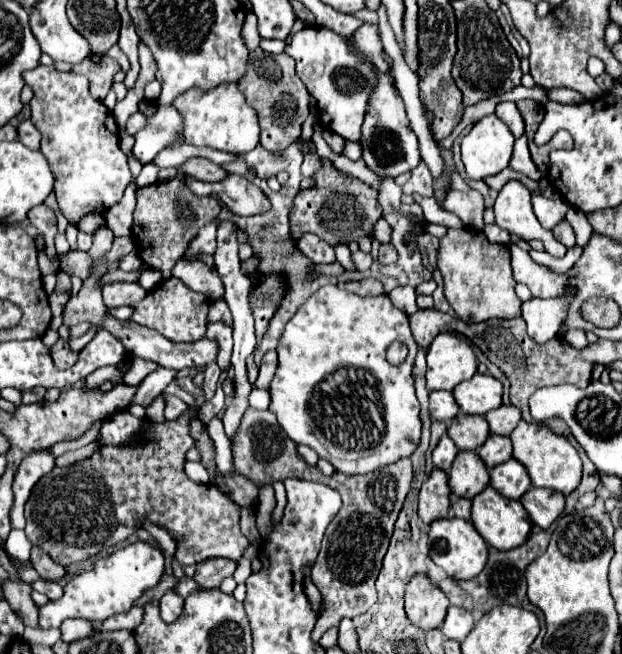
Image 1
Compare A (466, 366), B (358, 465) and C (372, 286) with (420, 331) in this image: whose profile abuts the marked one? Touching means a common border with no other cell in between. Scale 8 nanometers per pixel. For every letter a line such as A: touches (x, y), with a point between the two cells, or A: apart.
A: touches (432, 341)
B: touches (411, 332)
C: apart

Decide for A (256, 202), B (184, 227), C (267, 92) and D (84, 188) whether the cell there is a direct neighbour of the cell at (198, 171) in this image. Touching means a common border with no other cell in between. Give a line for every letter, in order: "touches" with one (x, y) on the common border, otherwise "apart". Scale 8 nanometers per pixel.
A: touches (207, 181)
B: touches (183, 172)
C: apart
D: apart

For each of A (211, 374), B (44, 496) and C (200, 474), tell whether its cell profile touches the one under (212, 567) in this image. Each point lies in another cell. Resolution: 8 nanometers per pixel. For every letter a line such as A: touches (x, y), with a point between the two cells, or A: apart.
A: apart
B: touches (215, 557)
C: apart

